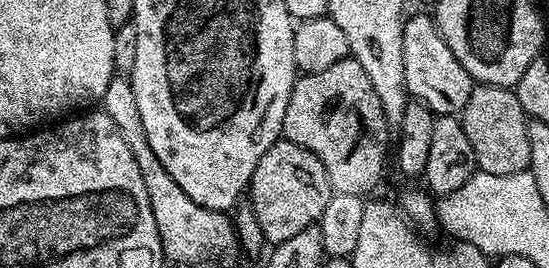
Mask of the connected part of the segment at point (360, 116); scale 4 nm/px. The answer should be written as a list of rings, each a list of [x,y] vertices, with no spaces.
[[[353,57],[336,61],[336,65],[331,65],[329,69],[320,69],[320,73],[295,78],[294,88],[288,97],[288,109],[284,109],[282,135],[288,142],[300,145],[320,157],[328,173],[331,192],[363,197],[377,189],[382,179],[382,170],[386,167],[386,142],[392,139],[384,109],[380,109],[380,97],[376,97],[376,89],[372,89],[368,73],[360,69]]]

